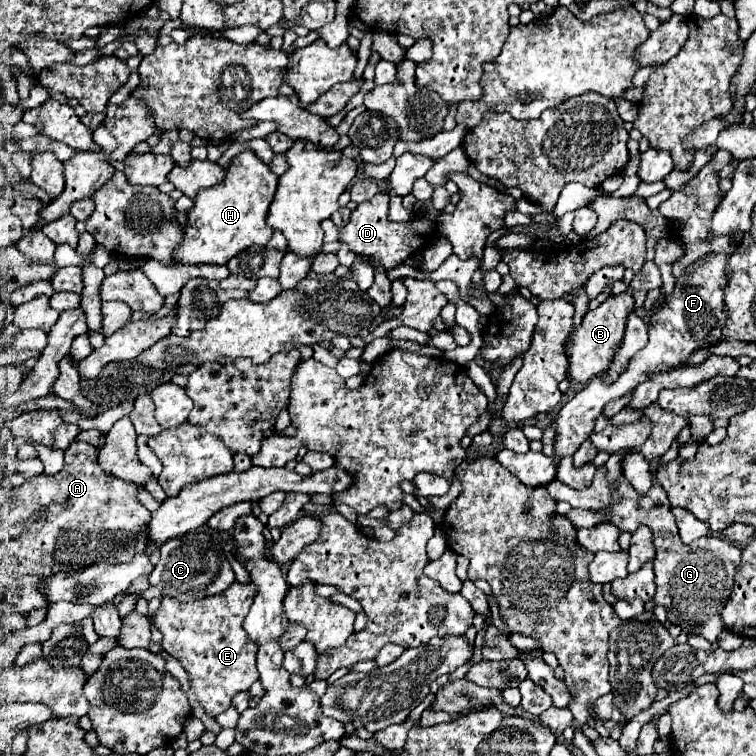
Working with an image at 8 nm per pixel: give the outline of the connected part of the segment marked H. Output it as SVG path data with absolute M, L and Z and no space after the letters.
M253 150L237 154L227 166L223 184L205 188L197 194L193 210L187 214L185 240L175 252L179 264L227 264L237 252L249 246L265 246L273 234L265 228L265 216L275 196L279 176Z

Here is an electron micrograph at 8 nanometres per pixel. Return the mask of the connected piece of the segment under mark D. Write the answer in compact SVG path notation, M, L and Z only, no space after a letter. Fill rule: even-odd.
M379 192L375 198L357 204L357 208L351 212L349 222L339 228L339 240L345 242L355 254L371 258L371 262L383 258L385 270L391 270L397 262L413 256L417 250L427 246L435 234L435 224L431 224L425 218L415 218L409 222L391 222L387 218L389 212L389 196L385 192Z

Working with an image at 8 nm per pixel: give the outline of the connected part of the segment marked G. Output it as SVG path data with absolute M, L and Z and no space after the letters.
M601 468L595 474L595 480L585 490L573 490L559 480L545 484L549 496L553 500L565 500L573 508L613 508L613 524L621 530L629 530L633 526L649 526L655 538L657 554L655 554L655 584L657 592L653 596L655 604L661 604L667 610L667 620L679 626L689 636L703 636L711 644L715 644L717 636L725 630L721 620L721 612L733 592L733 578L741 564L741 550L727 542L721 536L705 536L697 540L697 544L687 546L681 542L675 526L675 516L671 514L671 504L661 486L651 486L647 494L637 494L635 488L621 478L617 488L609 488L609 482L601 476Z

